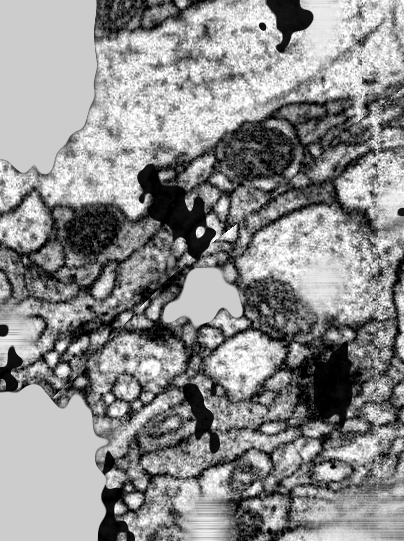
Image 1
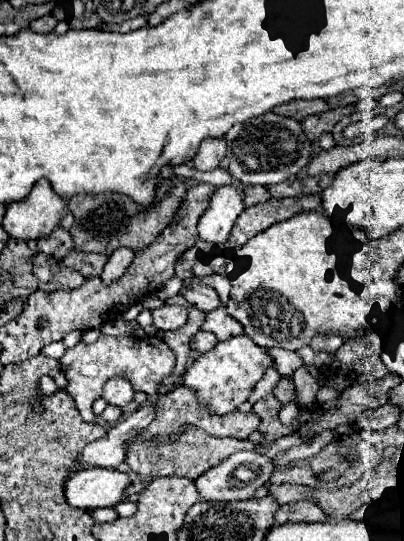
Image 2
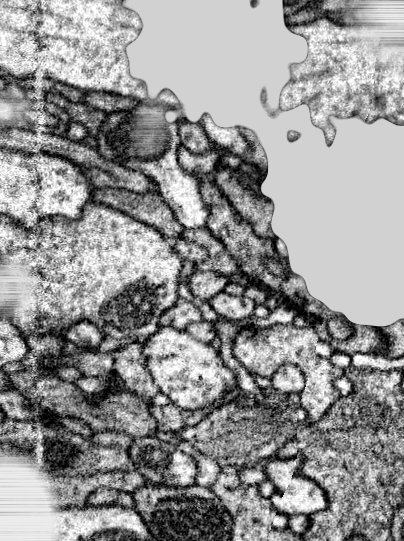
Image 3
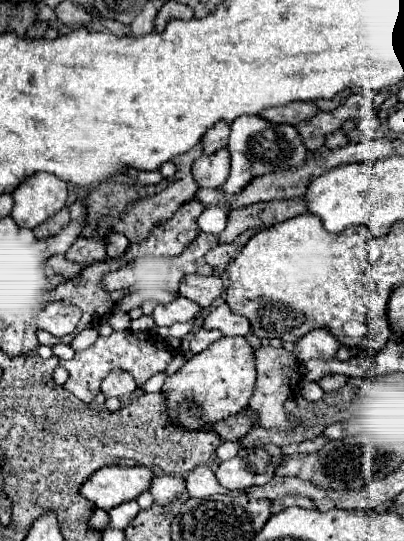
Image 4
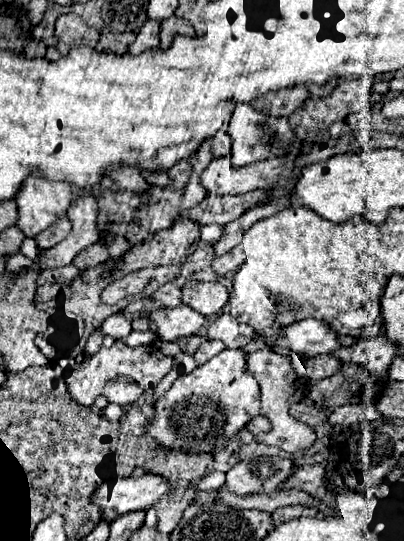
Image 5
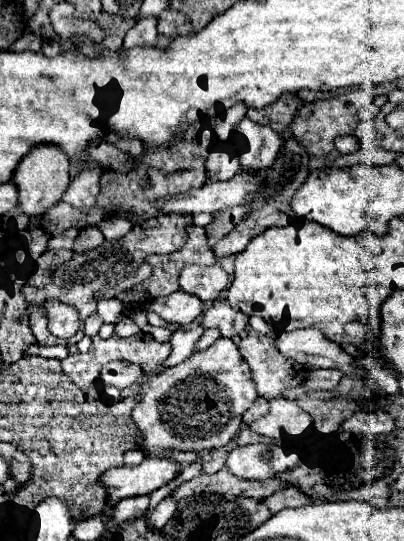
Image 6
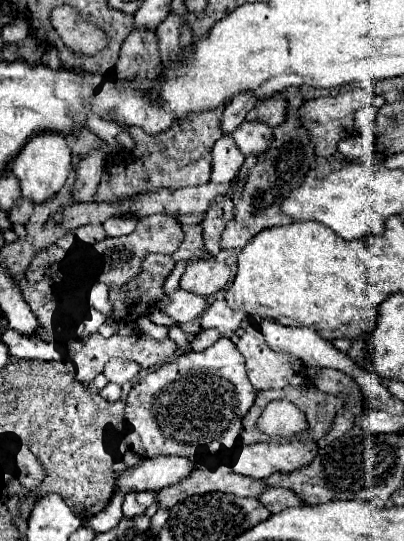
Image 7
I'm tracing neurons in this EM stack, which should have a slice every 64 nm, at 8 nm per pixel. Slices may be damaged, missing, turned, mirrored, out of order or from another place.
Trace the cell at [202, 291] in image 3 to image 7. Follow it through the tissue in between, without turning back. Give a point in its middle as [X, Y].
[206, 278]

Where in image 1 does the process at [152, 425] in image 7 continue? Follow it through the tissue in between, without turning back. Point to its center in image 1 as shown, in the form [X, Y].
[244, 363]

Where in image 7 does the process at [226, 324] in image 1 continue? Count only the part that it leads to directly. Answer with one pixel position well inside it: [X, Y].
[220, 316]

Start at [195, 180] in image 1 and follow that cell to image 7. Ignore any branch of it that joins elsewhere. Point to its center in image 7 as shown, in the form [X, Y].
[236, 112]

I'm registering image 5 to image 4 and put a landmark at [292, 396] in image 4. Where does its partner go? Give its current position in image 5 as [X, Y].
[295, 408]

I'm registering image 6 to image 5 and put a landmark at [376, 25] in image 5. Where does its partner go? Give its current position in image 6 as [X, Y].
[379, 37]

